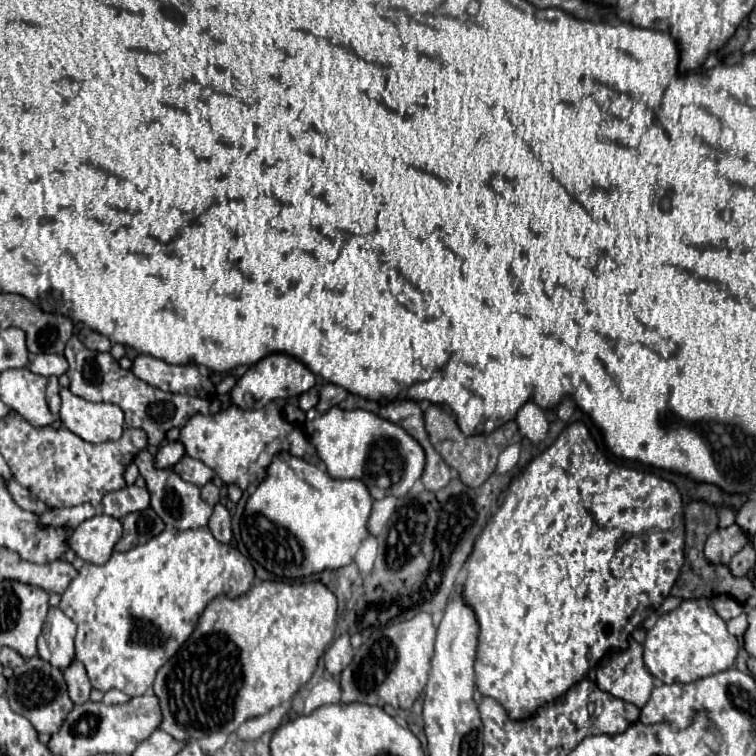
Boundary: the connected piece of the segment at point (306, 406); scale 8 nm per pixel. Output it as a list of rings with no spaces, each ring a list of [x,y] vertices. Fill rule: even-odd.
[[[317,389],[303,393],[303,395],[299,397],[299,407],[301,407],[305,413],[311,411],[317,403],[319,403],[319,393],[317,393]]]

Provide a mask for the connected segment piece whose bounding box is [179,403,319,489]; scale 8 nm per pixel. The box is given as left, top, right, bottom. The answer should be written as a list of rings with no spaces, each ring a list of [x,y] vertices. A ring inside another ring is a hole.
[[[269,403],[257,411],[243,411],[231,405],[227,411],[221,411],[215,415],[207,415],[207,417],[195,415],[181,429],[179,441],[183,443],[185,453],[189,457],[203,461],[227,485],[235,483],[241,489],[247,489],[249,485],[257,487],[267,477],[267,465],[271,465],[273,457],[281,451],[287,451],[291,455],[297,455],[317,465],[319,463],[317,451],[305,437],[307,435],[299,425],[289,423],[283,417],[281,407],[277,403]],[[279,437],[289,437],[289,439],[279,439]]]

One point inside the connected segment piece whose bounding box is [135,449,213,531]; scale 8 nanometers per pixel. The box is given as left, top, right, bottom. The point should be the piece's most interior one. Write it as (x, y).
(178, 503)

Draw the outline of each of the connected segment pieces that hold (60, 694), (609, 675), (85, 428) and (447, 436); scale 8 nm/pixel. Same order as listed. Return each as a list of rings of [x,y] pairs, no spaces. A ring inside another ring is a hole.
[[[39,657],[27,659],[27,665],[15,669],[15,677],[9,681],[9,687],[7,687],[7,701],[15,713],[31,721],[37,733],[49,733],[49,735],[53,735],[59,729],[67,713],[73,709],[73,703],[67,695],[63,673],[59,669],[53,669],[47,661]]]
[[[629,637],[629,649],[607,653],[597,667],[599,689],[643,707],[653,689],[653,677],[643,665],[643,647]]]
[[[61,389],[61,421],[63,425],[89,443],[117,441],[125,429],[123,411],[111,403],[91,403],[75,397],[69,389]]]
[[[431,405],[427,411],[425,411],[425,427],[427,427],[427,433],[429,433],[429,441],[433,443],[433,447],[437,449],[437,453],[443,457],[443,461],[457,469],[461,481],[467,485],[467,487],[481,487],[495,471],[495,465],[497,465],[497,457],[499,453],[513,445],[513,443],[519,443],[521,441],[521,435],[519,435],[519,429],[515,425],[515,421],[509,421],[505,423],[503,427],[495,429],[493,433],[489,435],[475,435],[475,437],[465,437],[461,433],[461,429],[457,427],[457,421],[451,413],[443,411],[439,405]]]

